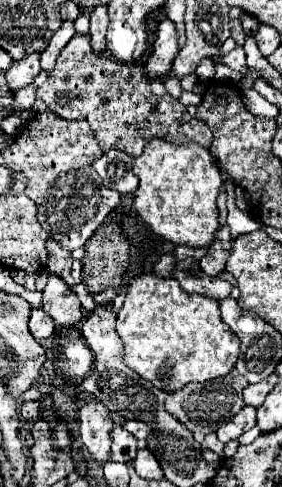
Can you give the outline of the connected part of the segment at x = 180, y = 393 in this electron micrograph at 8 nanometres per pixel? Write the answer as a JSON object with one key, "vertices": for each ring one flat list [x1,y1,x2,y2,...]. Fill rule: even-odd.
{"vertices":[[235,368,221,378,215,380,207,380,207,382,199,382,199,384,187,384,181,390,169,392,167,402,165,402,165,410,169,414,173,414,173,418,177,418,181,424,187,426,187,430,193,434,193,438,197,442,203,442,203,438,209,432,217,432,217,428,225,422,229,422,241,408,241,392,247,388,247,378,241,376]]}

